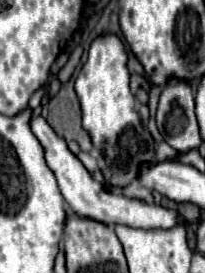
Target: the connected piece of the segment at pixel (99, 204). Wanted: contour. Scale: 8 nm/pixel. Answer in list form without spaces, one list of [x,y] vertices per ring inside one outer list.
[[[43,117],[31,119],[31,131],[39,139],[39,143],[43,145],[45,163],[55,173],[57,185],[59,185],[69,209],[73,211],[73,215],[83,217],[83,219],[93,219],[93,221],[105,223],[109,227],[127,225],[127,227],[135,227],[135,229],[171,229],[175,225],[185,225],[185,227],[189,225],[189,221],[185,217],[181,217],[177,211],[165,209],[165,207],[155,205],[155,203],[151,205],[145,201],[137,201],[137,199],[131,199],[127,195],[115,195],[115,193],[105,191],[103,183],[83,167],[83,163],[77,159],[77,155],[73,155],[69,151],[65,139],[59,137]]]

